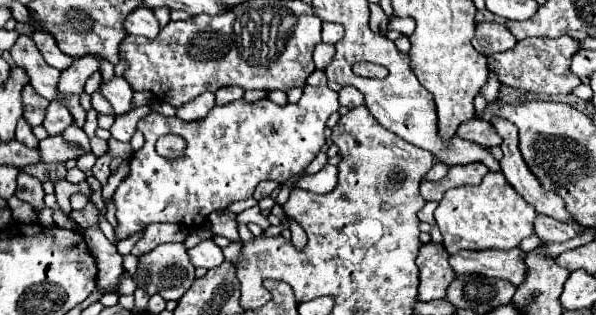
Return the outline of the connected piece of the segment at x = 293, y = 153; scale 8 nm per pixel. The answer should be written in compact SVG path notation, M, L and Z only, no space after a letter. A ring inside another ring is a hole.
M305 86L303 98L297 104L287 104L287 106L277 106L269 98L263 98L259 102L245 102L237 100L233 104L225 106L213 106L213 110L197 122L185 122L179 120L177 116L167 118L157 112L145 116L139 120L137 130L143 132L145 136L145 146L135 152L129 160L131 172L125 176L115 191L113 199L116 205L117 240L127 238L129 234L139 232L143 226L151 222L175 222L181 224L185 220L185 226L199 228L207 222L207 216L215 210L223 210L229 202L235 200L245 200L251 198L257 184L263 180L275 180L283 184L289 176L295 176L305 170L305 166L317 156L321 146L325 144L325 122L333 114L333 110L339 110L337 102L337 92L331 88L313 88ZM163 134L179 134L187 140L187 150L185 156L179 160L167 160L161 158L155 152L155 142Z

